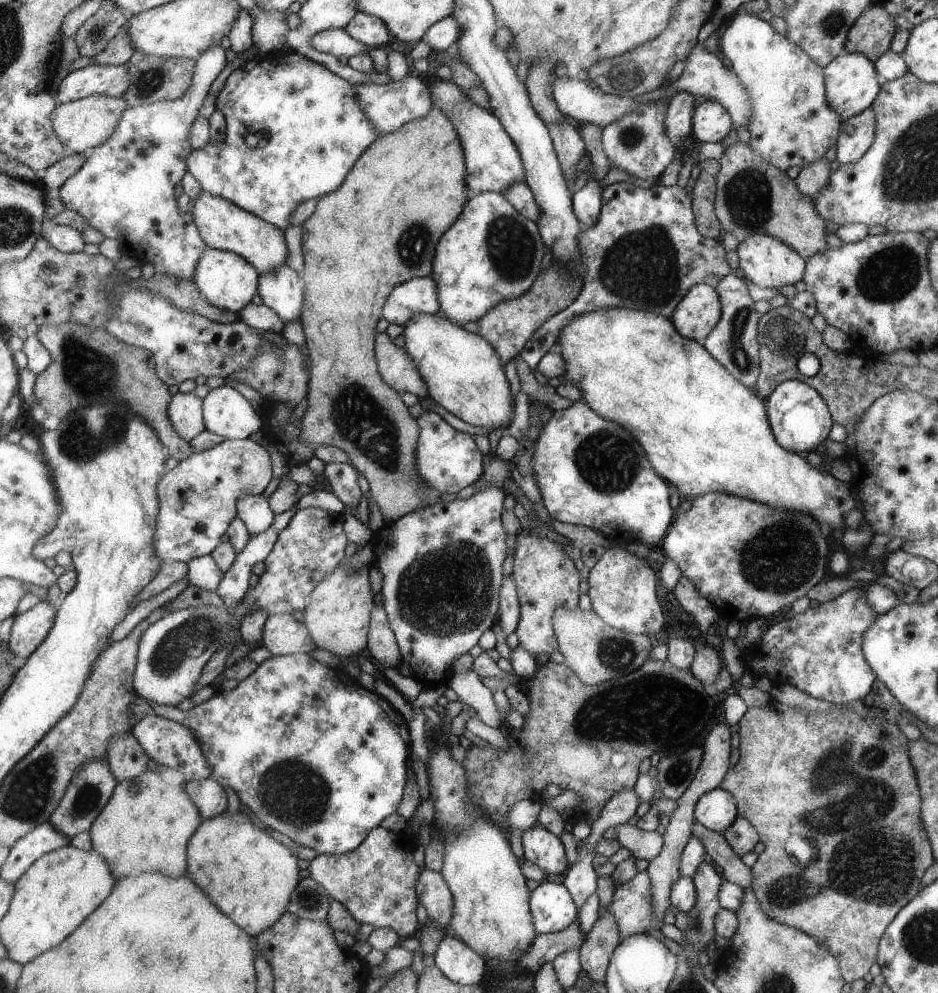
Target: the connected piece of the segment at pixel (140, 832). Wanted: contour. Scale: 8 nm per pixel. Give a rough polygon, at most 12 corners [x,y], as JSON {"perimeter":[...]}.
{"perimeter":[[159,768],[119,781],[90,829],[117,881],[185,874],[203,821]]}

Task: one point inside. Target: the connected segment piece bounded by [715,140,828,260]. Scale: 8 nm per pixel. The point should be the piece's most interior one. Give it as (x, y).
(772, 205)

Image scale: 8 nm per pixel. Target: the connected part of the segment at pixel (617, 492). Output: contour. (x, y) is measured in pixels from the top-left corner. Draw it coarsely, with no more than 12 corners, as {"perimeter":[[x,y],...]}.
{"perimeter":[[581,400],[552,412],[531,468],[545,512],[648,548],[666,481]]}

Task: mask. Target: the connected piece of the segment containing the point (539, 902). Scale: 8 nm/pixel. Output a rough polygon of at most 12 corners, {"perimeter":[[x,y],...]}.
{"perimeter":[[565,886],[533,887],[536,935],[558,932],[579,916]]}

